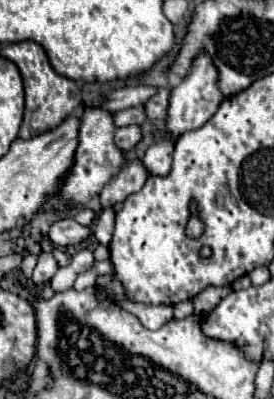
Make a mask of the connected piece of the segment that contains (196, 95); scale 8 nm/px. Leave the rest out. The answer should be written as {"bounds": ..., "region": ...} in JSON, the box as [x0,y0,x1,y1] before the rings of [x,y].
{"bounds":[167,54,223,140],"region":[[[199,54],[193,62],[191,74],[171,90],[171,106],[169,106],[169,120],[167,120],[167,130],[171,132],[173,140],[177,140],[183,132],[201,128],[219,108],[223,100],[221,90],[217,88],[217,70],[211,66],[211,60],[205,54]]]}

